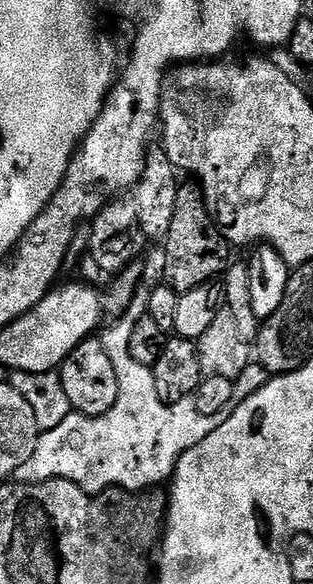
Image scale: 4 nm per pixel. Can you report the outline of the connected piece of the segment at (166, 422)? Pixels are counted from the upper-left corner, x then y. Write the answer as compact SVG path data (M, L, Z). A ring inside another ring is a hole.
M123 330L115 336L115 341L110 341L109 351L113 358L113 366L119 371L119 397L113 406L103 416L80 416L69 415L57 426L56 429L44 431L39 437L39 448L35 452L33 463L27 464L21 469L21 476L28 484L44 484L47 480L68 480L81 490L92 494L98 494L108 490L122 490L125 492L142 493L144 490L163 486L170 481L175 474L177 462L193 446L200 444L217 426L227 422L233 416L237 406L247 401L257 390L261 390L267 384L269 373L259 363L252 362L241 372L234 381L233 397L227 407L213 417L199 414L194 403L184 402L181 404L163 404L161 398L157 398L157 386L155 385L154 371L146 364L138 364L129 354L130 331Z

